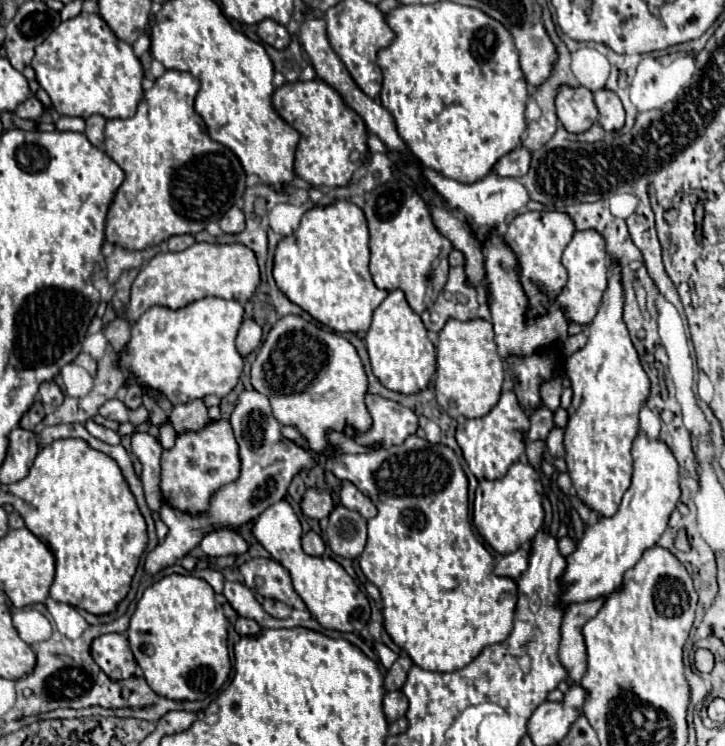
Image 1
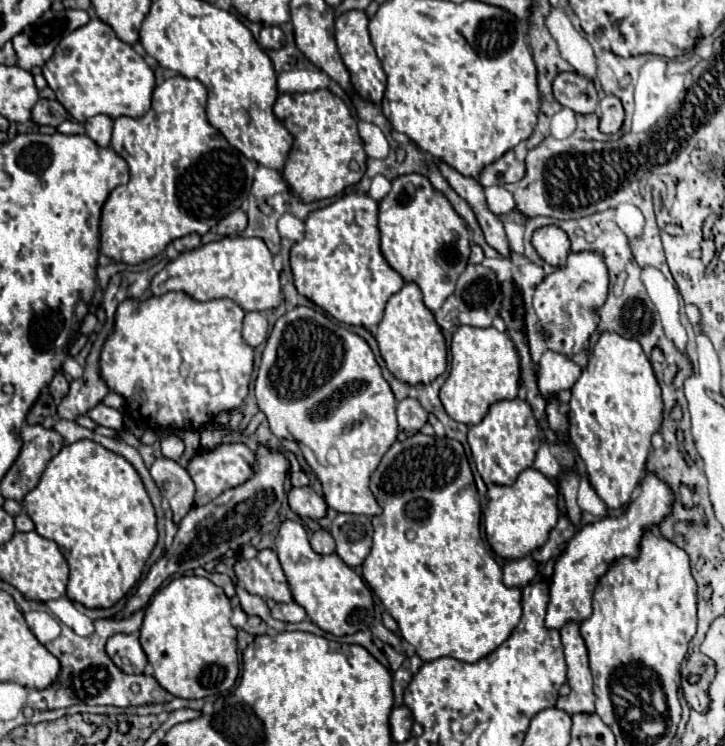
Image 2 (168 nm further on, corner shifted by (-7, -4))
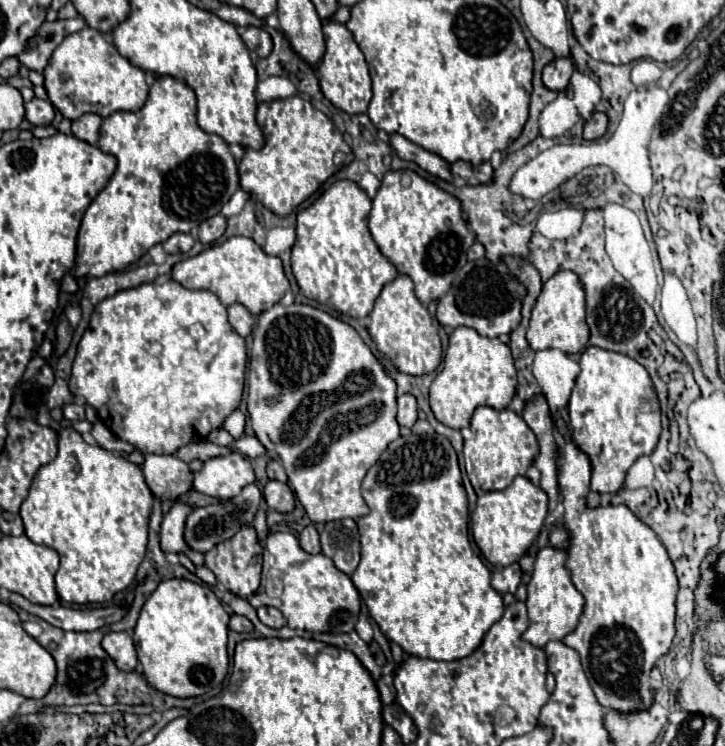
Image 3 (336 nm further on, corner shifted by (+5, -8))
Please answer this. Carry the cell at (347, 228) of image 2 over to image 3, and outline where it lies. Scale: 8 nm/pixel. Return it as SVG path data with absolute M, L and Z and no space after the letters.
M336 180L314 204L298 214L292 272L304 296L352 318L370 314L380 290L398 276L396 266L380 252L368 230L370 196L352 180Z

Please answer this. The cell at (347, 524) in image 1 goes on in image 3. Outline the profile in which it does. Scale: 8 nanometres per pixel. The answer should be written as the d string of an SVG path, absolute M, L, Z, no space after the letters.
M352 518L326 522L326 528L320 534L322 554L332 558L336 568L352 576L360 562L360 534Z

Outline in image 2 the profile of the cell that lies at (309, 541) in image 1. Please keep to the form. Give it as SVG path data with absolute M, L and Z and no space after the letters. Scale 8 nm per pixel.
M326 530L314 532L310 538L310 544L312 544L312 550L318 554L332 554L334 552L334 538Z

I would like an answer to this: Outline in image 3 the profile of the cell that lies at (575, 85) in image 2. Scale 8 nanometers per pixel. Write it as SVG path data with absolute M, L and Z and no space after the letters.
M556 56L550 64L544 66L544 74L542 80L550 90L566 90L568 82L570 82L570 74L574 70L572 58L570 56Z

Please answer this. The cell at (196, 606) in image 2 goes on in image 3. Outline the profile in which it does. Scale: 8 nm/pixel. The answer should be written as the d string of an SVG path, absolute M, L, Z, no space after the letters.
M172 578L160 582L160 586L150 594L146 604L142 606L138 624L134 628L134 644L138 650L138 660L144 666L146 680L160 692L166 692L176 698L190 698L206 694L222 684L228 674L228 654L226 654L226 640L228 640L228 612L224 610L222 602L216 594L204 586L182 578Z

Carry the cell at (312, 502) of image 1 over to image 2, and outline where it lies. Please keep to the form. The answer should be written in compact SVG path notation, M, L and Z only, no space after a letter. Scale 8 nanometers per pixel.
M292 488L288 492L288 504L292 508L292 512L296 512L298 516L308 516L308 518L324 518L328 504L324 504L324 496L320 496L318 492L314 492L312 488Z

